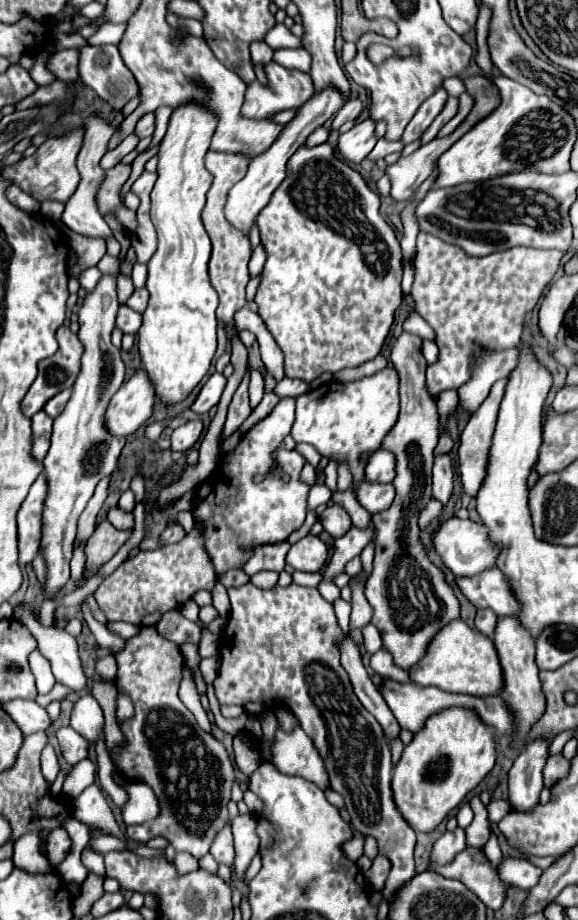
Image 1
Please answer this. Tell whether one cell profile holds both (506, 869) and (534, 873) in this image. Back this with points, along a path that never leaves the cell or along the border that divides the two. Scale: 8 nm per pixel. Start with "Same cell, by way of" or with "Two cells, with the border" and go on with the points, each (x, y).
Same cell, by way of (523, 880)

